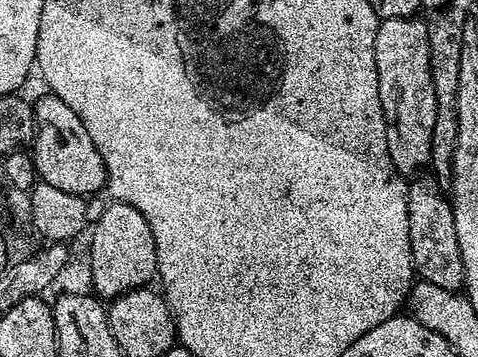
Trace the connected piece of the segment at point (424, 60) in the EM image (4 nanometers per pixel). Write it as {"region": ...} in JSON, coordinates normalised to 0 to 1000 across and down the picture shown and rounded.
{"region":[[[816,45],[791,64],[785,196],[793,218],[793,286],[801,286],[805,322],[810,420],[826,476],[856,499],[879,485],[887,459],[891,468],[900,457],[902,361],[910,353],[910,241],[902,241],[902,174],[887,53]]]}

